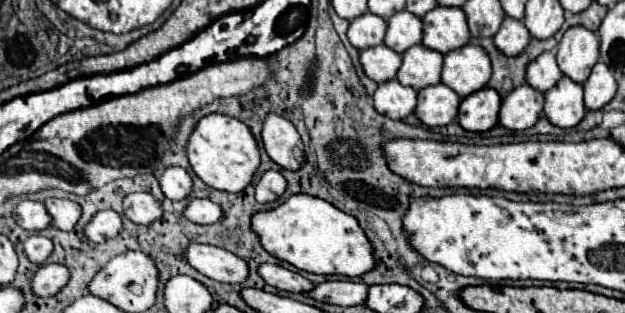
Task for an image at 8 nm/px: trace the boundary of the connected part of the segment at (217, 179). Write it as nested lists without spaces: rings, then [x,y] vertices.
[[[211,113],[199,121],[189,137],[187,155],[193,171],[213,189],[227,193],[241,193],[253,179],[259,167],[259,149],[251,129],[227,115]]]

